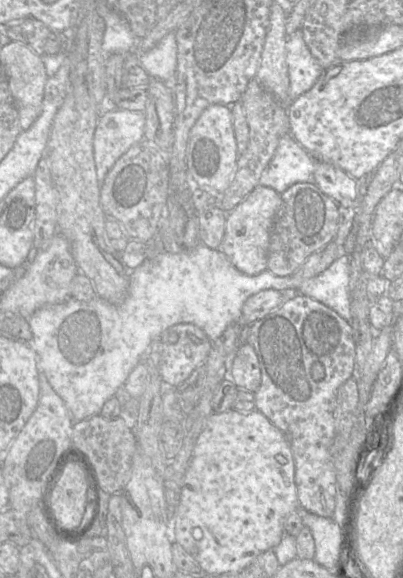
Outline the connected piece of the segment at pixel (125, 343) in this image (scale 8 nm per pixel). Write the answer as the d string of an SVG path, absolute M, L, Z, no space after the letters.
M199 243L192 249L164 251L146 258L130 271L128 293L121 304L111 304L100 297L89 302L72 297L63 303L39 308L28 318L32 332L29 344L38 355L39 364L49 384L63 400L71 420L78 422L100 415L104 403L118 394L130 372L144 359L151 343L162 337L169 327L179 323L192 323L214 342L230 324L242 322L242 306L245 301L265 289L310 297L334 310L352 326L348 255L343 254L325 271L310 279L303 279L300 273L279 277L269 269L251 276L239 271L222 251Z

